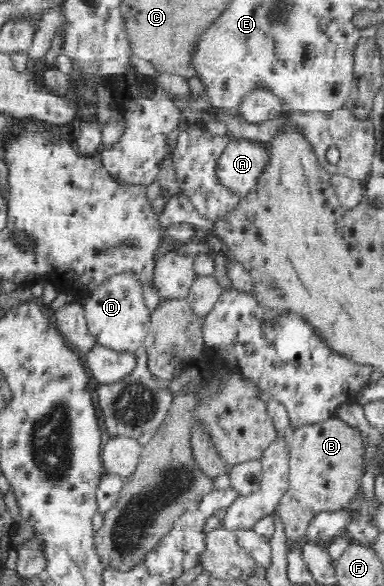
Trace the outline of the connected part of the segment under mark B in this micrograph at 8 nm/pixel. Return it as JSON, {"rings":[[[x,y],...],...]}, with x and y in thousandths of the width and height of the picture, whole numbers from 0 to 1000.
{"rings":[[[867,710],[852,718],[826,724],[768,727],[758,724],[727,739],[755,768],[750,834],[737,850],[721,860],[711,875],[721,879],[721,889],[742,906],[747,925],[758,932],[781,928],[794,918],[794,904],[802,901],[813,884],[841,872],[893,872],[898,860],[919,853],[930,829],[951,807],[948,770],[958,765],[945,751],[940,734],[911,727],[880,710]]]}

